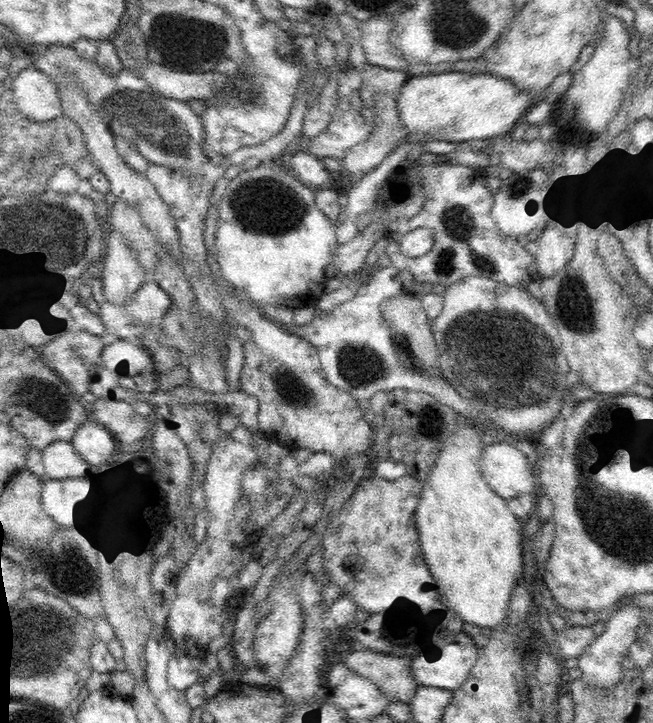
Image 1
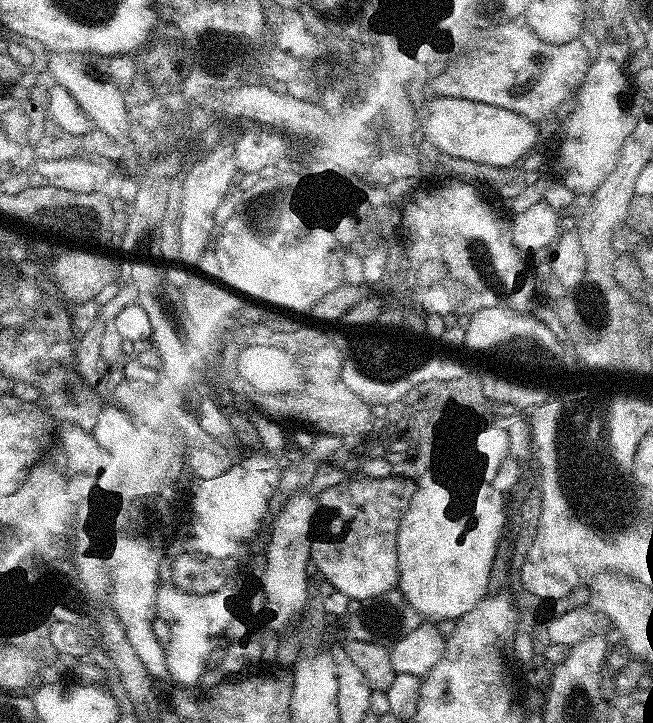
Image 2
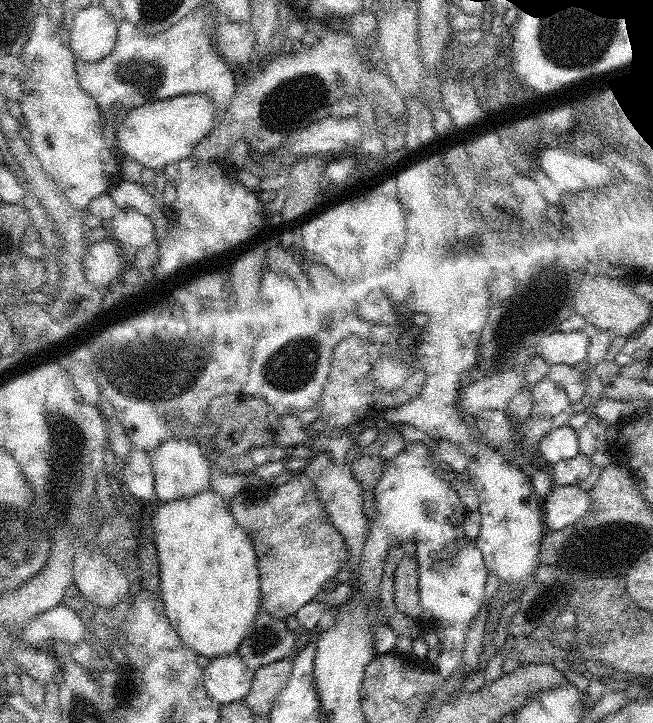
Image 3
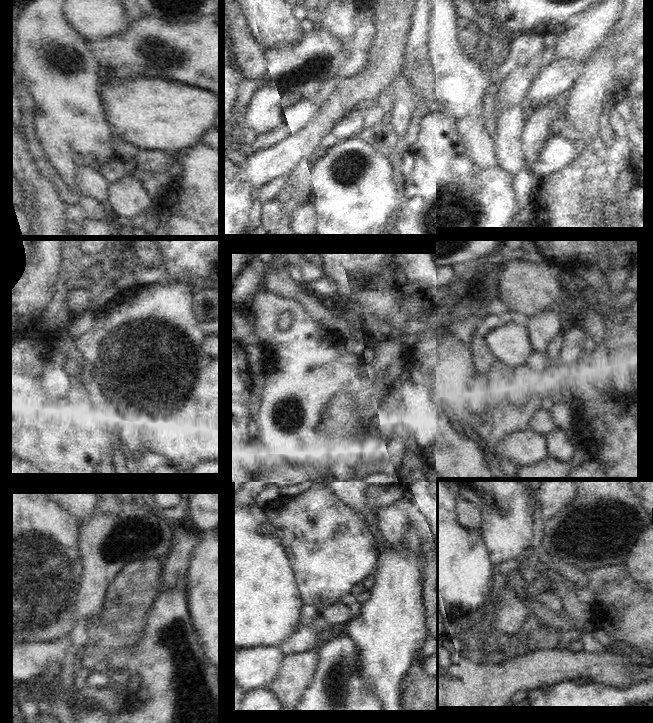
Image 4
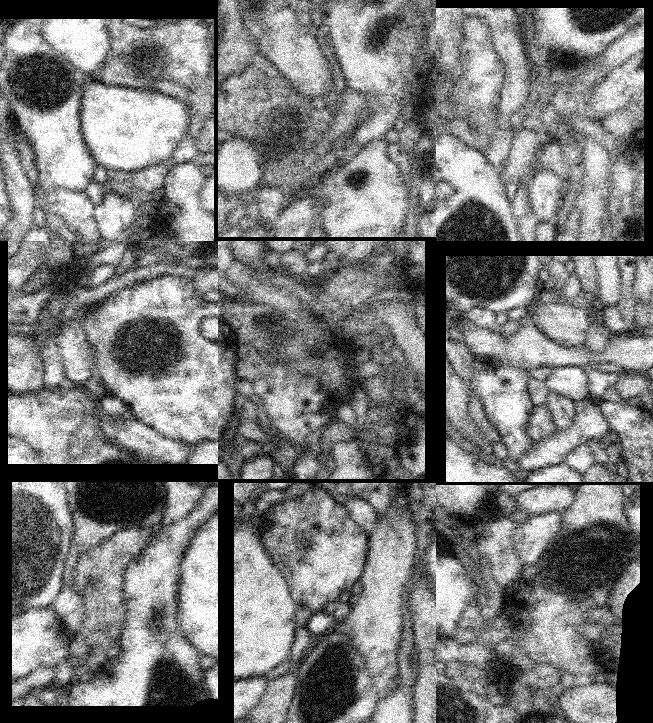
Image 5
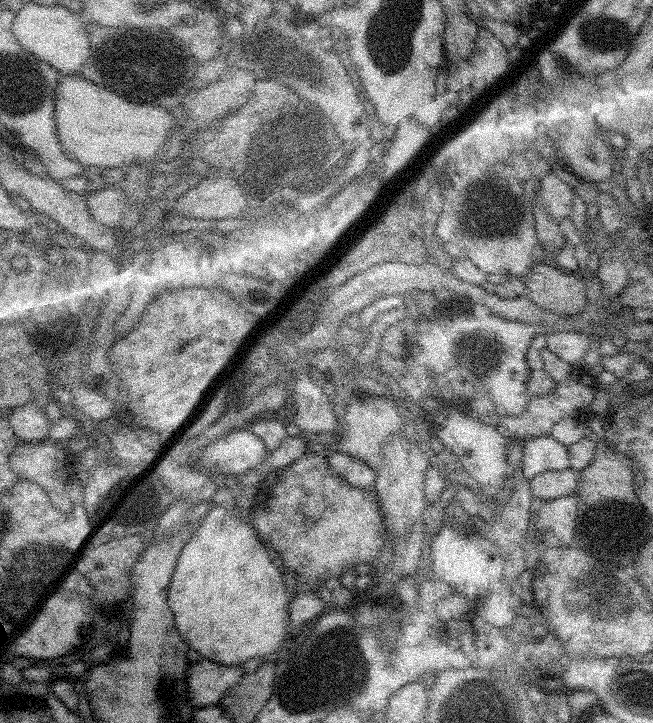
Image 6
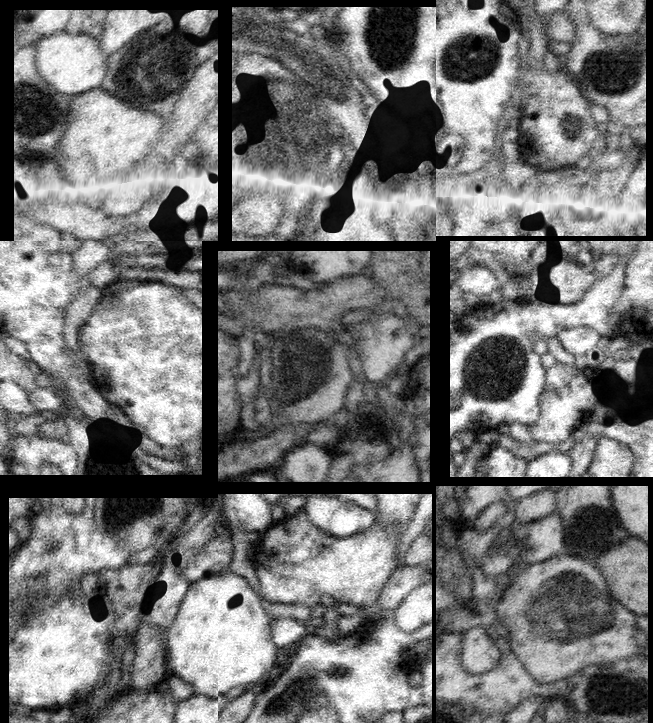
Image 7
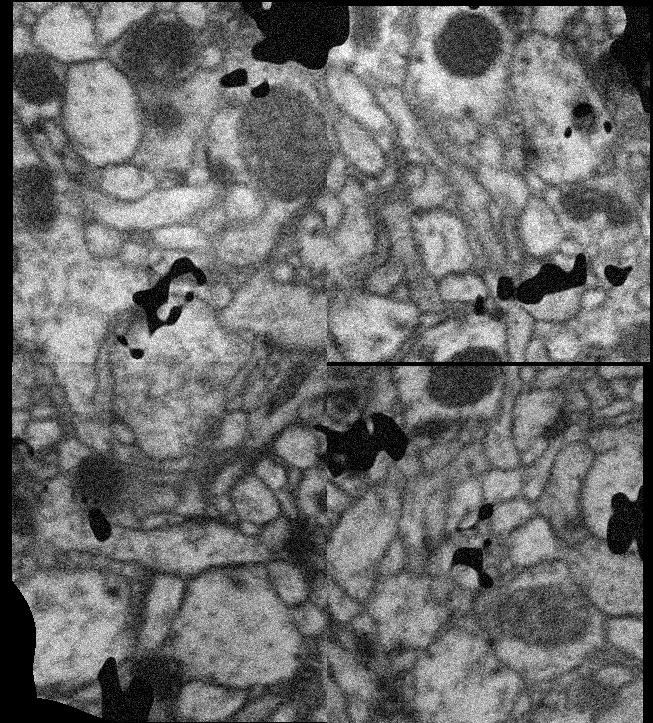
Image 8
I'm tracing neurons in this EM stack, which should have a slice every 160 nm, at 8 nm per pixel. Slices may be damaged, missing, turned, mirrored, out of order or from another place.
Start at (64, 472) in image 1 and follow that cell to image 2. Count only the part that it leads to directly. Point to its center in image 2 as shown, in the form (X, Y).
(86, 457)

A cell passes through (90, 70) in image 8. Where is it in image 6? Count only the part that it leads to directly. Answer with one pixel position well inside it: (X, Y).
(98, 129)

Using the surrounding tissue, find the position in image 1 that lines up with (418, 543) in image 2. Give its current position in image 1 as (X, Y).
(437, 552)

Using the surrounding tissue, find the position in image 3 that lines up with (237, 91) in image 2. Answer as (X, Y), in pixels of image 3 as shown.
(435, 116)

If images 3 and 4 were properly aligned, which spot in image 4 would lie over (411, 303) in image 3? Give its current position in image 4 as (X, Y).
(399, 311)

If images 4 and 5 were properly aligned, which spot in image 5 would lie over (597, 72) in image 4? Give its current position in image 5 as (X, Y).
(613, 113)

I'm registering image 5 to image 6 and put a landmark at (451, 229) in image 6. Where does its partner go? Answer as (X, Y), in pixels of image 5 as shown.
(457, 273)

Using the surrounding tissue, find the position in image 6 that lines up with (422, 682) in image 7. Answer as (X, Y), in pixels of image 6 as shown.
(456, 650)

